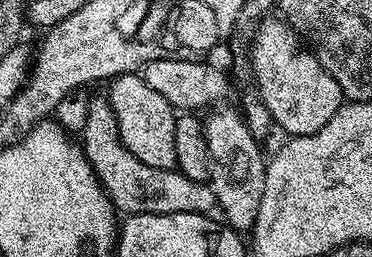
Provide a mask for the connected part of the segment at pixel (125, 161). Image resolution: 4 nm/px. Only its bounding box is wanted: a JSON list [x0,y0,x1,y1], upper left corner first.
[82,97,216,215]

